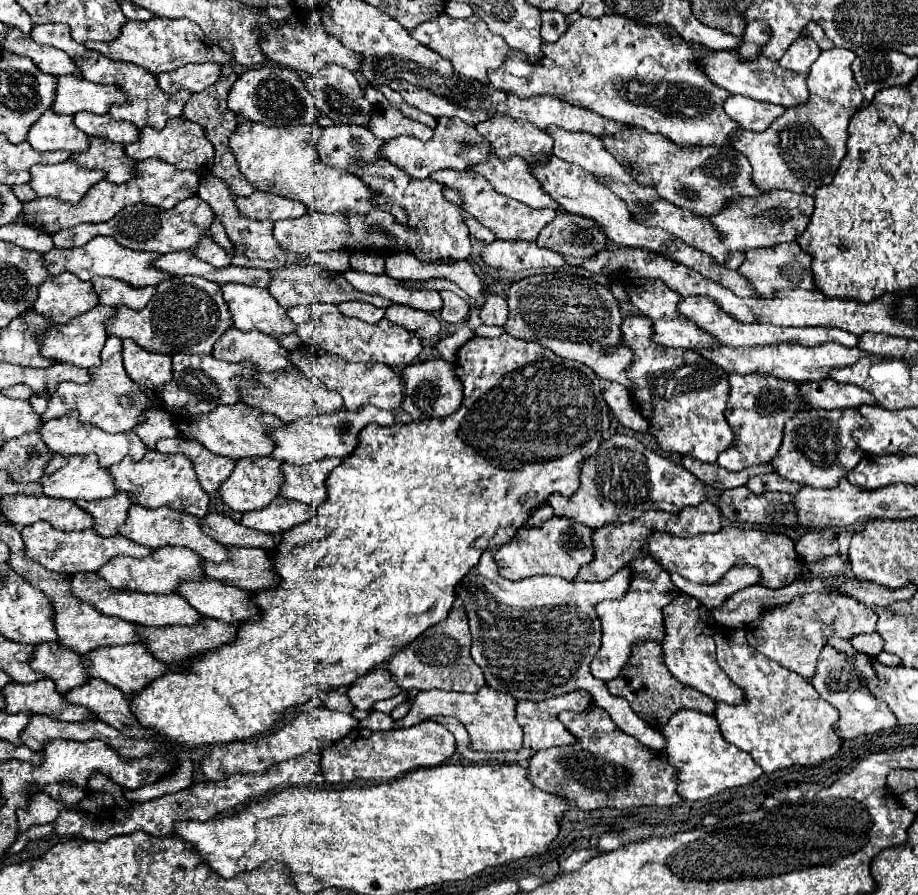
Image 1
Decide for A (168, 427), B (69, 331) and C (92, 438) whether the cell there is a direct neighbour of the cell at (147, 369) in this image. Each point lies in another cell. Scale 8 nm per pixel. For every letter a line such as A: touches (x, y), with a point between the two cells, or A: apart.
A: touches (156, 408)
B: apart
C: apart

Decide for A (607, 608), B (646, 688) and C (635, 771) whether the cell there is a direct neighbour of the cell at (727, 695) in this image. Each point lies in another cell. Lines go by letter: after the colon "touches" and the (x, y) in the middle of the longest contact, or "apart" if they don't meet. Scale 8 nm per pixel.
A: touches (662, 616)
B: touches (679, 680)
C: apart

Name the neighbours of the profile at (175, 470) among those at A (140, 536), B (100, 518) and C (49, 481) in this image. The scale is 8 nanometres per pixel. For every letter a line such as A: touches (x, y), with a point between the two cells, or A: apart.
A: touches (166, 506)
B: touches (128, 494)
C: touches (111, 479)

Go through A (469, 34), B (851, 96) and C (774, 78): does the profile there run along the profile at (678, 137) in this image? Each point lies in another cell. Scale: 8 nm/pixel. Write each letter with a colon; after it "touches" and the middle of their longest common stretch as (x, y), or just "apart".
A: touches (496, 68)
B: touches (730, 134)
C: touches (703, 71)

